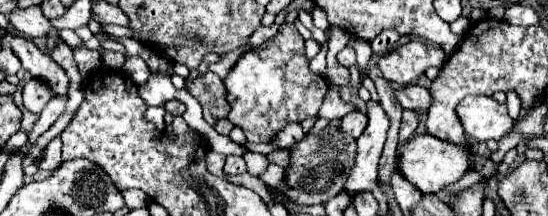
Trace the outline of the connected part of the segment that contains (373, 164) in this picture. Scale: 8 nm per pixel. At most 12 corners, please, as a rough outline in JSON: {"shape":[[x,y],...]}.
{"shape":[[368,101],[368,127],[356,139],[356,159],[344,193],[376,189],[376,169],[388,117]]}

